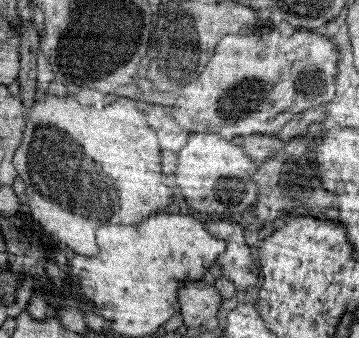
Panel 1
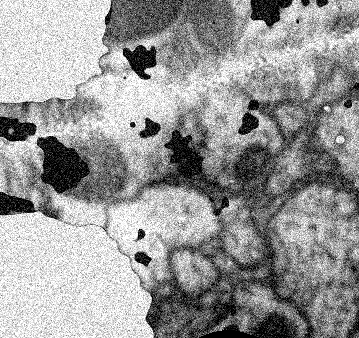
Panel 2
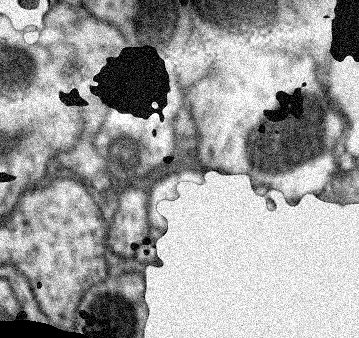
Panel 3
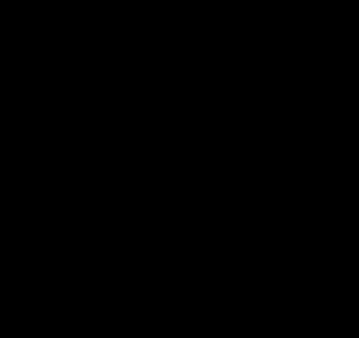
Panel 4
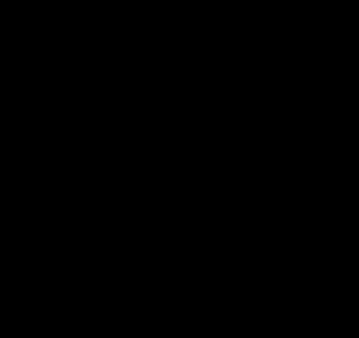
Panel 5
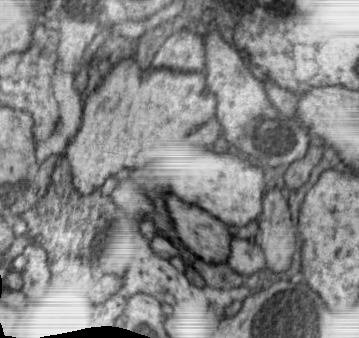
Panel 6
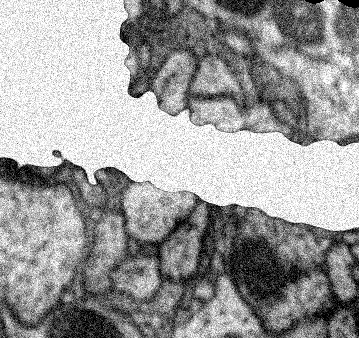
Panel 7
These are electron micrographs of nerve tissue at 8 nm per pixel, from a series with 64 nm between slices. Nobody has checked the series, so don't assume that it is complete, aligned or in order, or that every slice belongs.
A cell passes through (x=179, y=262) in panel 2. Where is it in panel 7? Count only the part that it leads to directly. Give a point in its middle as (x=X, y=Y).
(x=180, y=255)

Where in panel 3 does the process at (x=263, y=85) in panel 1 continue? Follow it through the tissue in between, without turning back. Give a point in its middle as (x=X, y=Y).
(x=62, y=64)

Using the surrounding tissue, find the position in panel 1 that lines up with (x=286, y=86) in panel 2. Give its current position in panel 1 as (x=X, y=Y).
(x=266, y=120)

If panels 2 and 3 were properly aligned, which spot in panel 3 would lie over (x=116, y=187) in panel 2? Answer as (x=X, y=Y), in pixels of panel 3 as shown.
(x=256, y=170)

